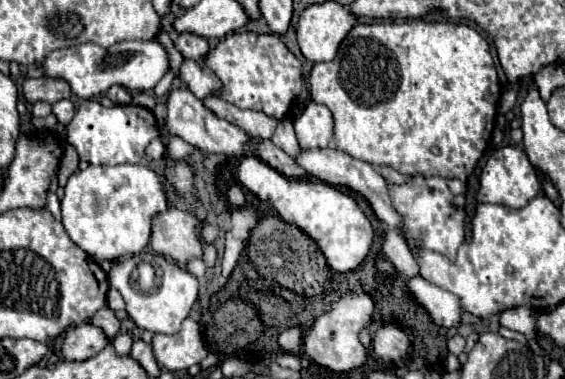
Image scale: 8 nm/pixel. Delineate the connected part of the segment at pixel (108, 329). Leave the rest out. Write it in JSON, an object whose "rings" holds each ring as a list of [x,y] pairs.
{"rings":[[[110,307],[98,309],[98,311],[94,313],[94,317],[90,319],[90,323],[102,327],[104,333],[108,335],[108,339],[114,339],[116,333],[118,333],[118,329],[120,329],[120,321],[116,319],[116,315],[114,315],[114,311],[112,311]]]}

